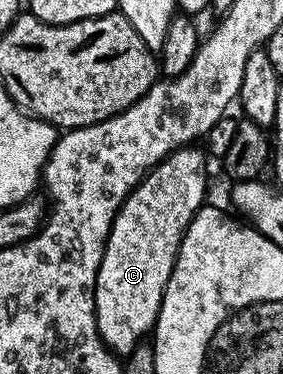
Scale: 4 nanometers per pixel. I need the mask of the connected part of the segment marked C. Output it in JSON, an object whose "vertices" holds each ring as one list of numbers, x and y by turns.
{"vertices":[[179,148,171,152,163,162,159,162,124,200,110,229,100,272,96,276,94,303,100,336,106,347,119,356,130,355,157,324,160,304,174,271,174,261,182,243,182,236,190,221,194,219,194,213,201,210,207,201,206,178,202,173,206,170,208,158,201,149,194,149,198,148]]}

